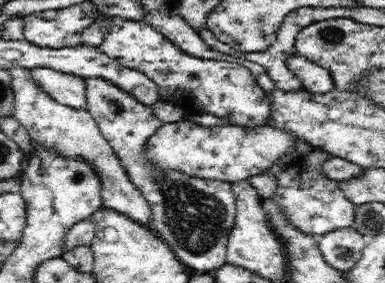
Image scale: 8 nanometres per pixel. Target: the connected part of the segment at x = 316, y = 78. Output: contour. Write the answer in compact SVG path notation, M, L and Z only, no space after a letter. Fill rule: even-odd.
M295 48L287 54L285 63L297 74L297 78L302 79L306 91L323 95L331 92L337 85L336 78L329 68L301 55L301 52L297 52Z

